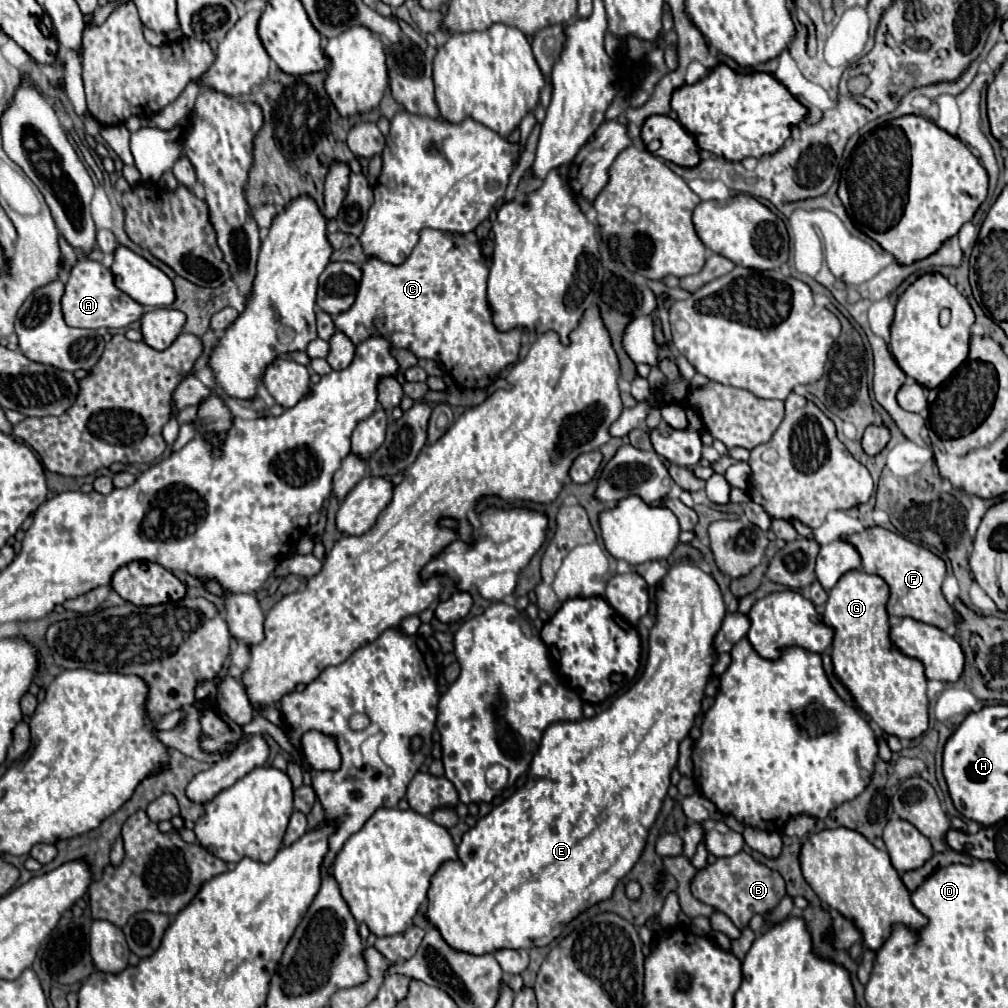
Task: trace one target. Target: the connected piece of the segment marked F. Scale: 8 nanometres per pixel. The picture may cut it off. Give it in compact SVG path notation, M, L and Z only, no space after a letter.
M866 527L862 533L844 535L844 541L856 547L864 561L864 571L870 575L878 575L886 581L890 587L890 597L886 603L888 615L894 617L912 617L916 621L936 625L940 629L946 629L948 625L954 625L954 609L946 603L940 585L946 577L946 567L940 557L930 553L928 549L904 539L898 533L892 533L884 527Z

